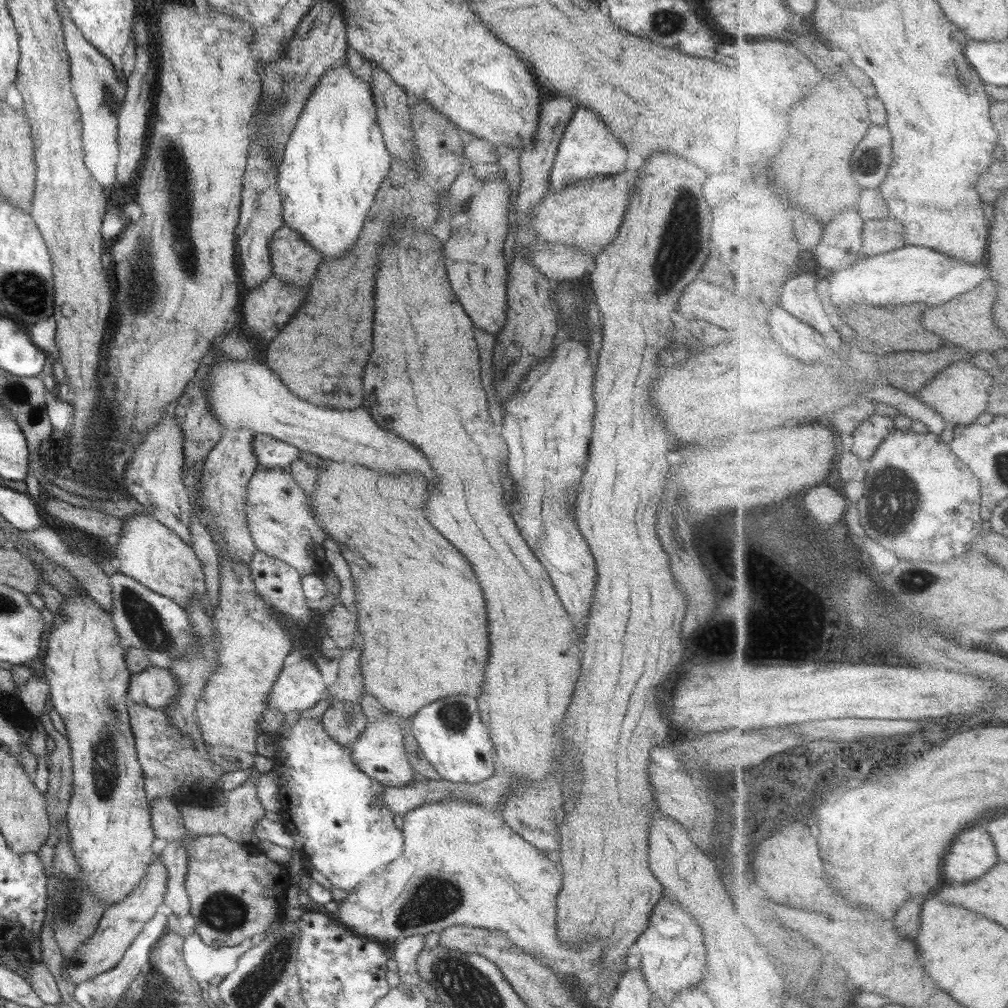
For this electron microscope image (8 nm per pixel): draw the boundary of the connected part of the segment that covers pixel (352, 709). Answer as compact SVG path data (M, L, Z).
M337 702L321 716L326 732L342 747L348 748L368 726L366 715L358 702Z

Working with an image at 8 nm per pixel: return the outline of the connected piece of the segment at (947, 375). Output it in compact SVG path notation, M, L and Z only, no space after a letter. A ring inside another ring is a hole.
M966 360L954 363L941 370L920 392L916 393L926 405L944 415L953 426L974 423L976 418L989 411L991 390L995 387L994 375L985 367Z

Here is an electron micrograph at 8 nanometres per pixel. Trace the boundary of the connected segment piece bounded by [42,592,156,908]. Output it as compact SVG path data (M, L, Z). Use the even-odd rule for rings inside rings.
M88 592L64 597L65 607L59 613L54 612L48 627L46 656L42 662L49 683L49 703L62 717L72 754L72 797L65 812L72 854L79 860L87 888L108 908L122 901L139 885L156 859L152 851L155 834L150 818L150 799L144 789L144 774L129 723L127 690L131 674L125 663L126 648L121 644L111 615L106 614Z

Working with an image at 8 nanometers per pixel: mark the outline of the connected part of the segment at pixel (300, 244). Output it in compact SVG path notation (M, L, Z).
M282 225L268 241L272 273L282 283L305 287L315 278L318 266L324 261L295 230Z

